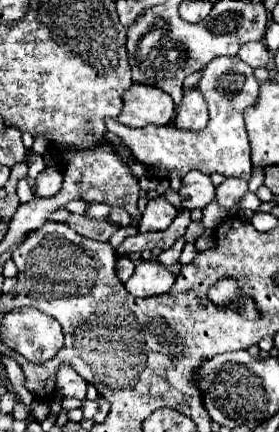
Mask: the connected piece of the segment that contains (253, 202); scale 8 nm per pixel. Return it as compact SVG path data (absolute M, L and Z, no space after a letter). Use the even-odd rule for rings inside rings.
M247 192L240 201L240 210L257 211L262 202L256 197L255 193Z

